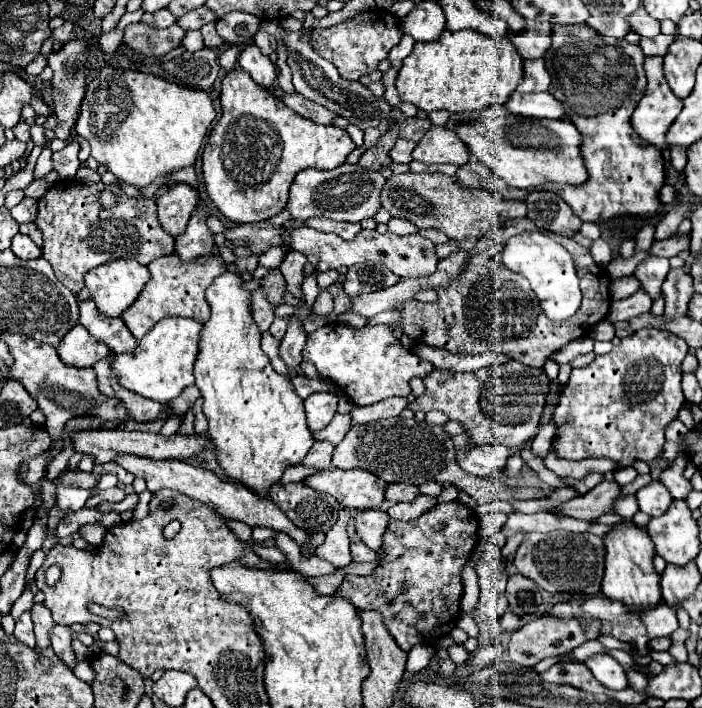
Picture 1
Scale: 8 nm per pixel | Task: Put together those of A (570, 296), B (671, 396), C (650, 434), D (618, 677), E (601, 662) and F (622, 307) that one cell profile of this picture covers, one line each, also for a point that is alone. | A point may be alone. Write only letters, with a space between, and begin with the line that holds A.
A
B C
D E
F

